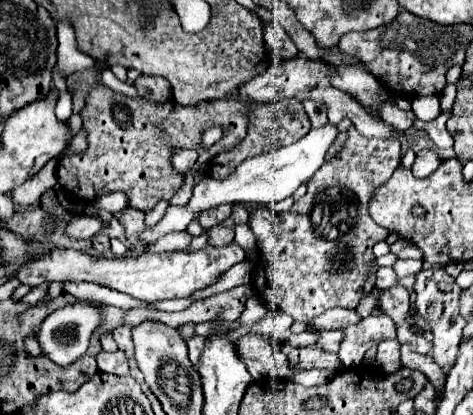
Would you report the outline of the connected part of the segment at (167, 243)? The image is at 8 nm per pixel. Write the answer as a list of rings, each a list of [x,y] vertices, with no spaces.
[[[184,231],[184,233],[170,233],[168,237],[162,237],[160,241],[156,241],[156,245],[152,245],[152,249],[148,249],[150,253],[158,253],[158,251],[186,251],[192,243],[192,237]]]

